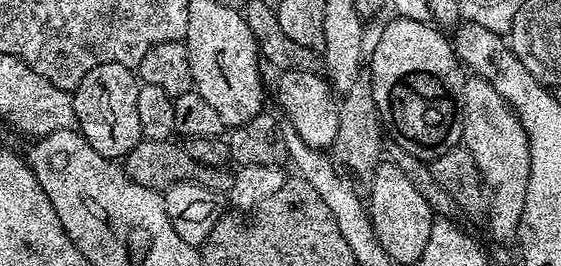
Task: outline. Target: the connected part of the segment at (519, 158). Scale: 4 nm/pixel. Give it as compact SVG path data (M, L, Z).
M466 75L461 85L461 95L463 114L460 139L471 158L475 158L475 166L479 166L481 171L481 182L487 193L489 232L501 244L508 240L516 241L531 174L531 150L525 127L522 126L521 117L514 105L483 77Z

